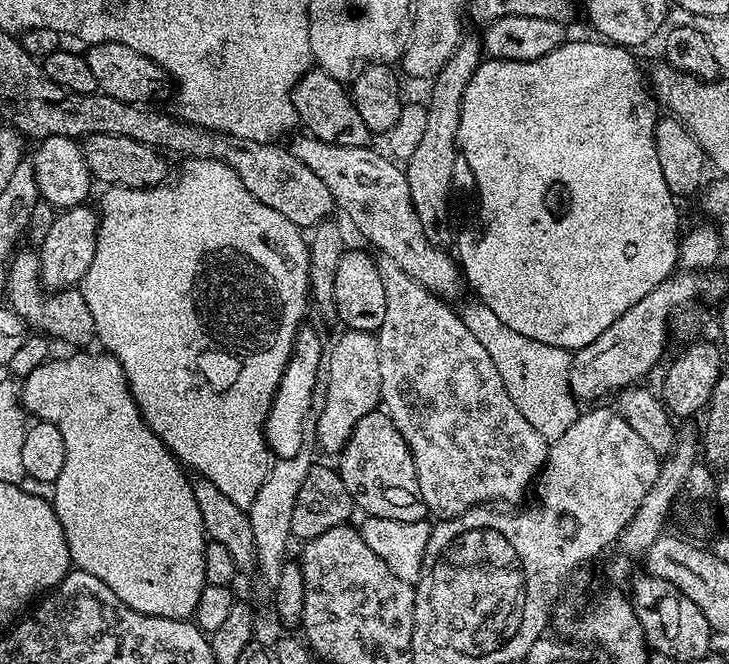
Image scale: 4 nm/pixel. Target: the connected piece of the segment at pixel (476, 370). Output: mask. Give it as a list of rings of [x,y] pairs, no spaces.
[[[381,259],[379,261],[380,273],[382,274],[382,290],[386,290],[386,322],[382,322],[378,333],[378,343],[380,345],[380,373],[382,374],[382,390],[380,391],[380,404],[383,411],[388,413],[390,419],[394,422],[394,426],[398,426],[398,434],[402,434],[402,438],[406,438],[406,446],[410,446],[410,454],[414,458],[414,470],[418,470],[418,490],[422,490],[422,498],[426,502],[429,513],[436,518],[447,518],[449,516],[457,516],[471,508],[481,506],[496,506],[499,500],[505,500],[505,505],[516,506],[521,503],[520,499],[528,492],[528,487],[533,487],[534,481],[539,477],[544,464],[548,461],[549,441],[542,438],[542,434],[538,434],[538,430],[534,430],[534,426],[530,426],[530,422],[526,422],[526,418],[522,418],[522,414],[518,414],[518,406],[514,406],[514,402],[510,402],[510,394],[506,394],[506,386],[502,386],[502,374],[498,374],[498,366],[494,366],[490,354],[486,354],[486,349],[482,346],[482,342],[478,342],[478,338],[474,338],[474,334],[470,334],[470,330],[466,330],[466,322],[463,315],[459,311],[456,312],[441,297],[435,296],[430,290],[426,290],[415,280],[410,278],[410,274],[406,274],[406,270],[402,270],[392,260]]]

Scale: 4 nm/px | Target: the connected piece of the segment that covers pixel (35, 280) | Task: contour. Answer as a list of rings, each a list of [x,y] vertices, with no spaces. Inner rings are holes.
[[[17,251],[8,264],[7,303],[13,312],[17,312],[29,329],[49,337],[60,337],[77,346],[88,346],[96,340],[94,314],[86,306],[86,298],[79,287],[67,287],[60,291],[47,292],[40,281],[40,257],[35,251]],[[20,252],[20,253],[19,253]]]

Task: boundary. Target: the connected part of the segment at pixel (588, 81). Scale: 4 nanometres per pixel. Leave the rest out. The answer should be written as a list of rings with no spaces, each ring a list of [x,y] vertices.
[[[569,39],[567,42],[559,44],[550,54],[546,54],[542,58],[531,60],[530,62],[485,59],[478,66],[474,78],[470,78],[470,86],[466,86],[466,94],[462,94],[462,110],[460,111],[460,125],[458,126],[458,148],[462,153],[463,163],[465,160],[468,163],[469,170],[472,171],[472,180],[476,183],[476,196],[480,199],[480,209],[476,212],[476,224],[462,229],[460,237],[456,240],[457,253],[455,252],[455,255],[458,257],[458,264],[462,269],[463,279],[466,281],[467,287],[469,284],[476,291],[475,299],[479,303],[485,304],[506,326],[510,326],[510,330],[514,330],[518,334],[526,334],[526,338],[534,338],[534,342],[542,342],[554,350],[560,350],[560,348],[575,350],[590,346],[590,342],[594,342],[594,338],[598,338],[598,334],[602,334],[602,330],[607,330],[609,326],[614,326],[614,322],[618,318],[622,318],[622,314],[626,314],[626,310],[630,310],[630,306],[642,302],[642,298],[646,298],[646,294],[650,294],[650,290],[654,290],[663,280],[667,280],[669,276],[673,275],[678,268],[680,238],[682,235],[680,212],[676,209],[678,200],[677,197],[672,195],[670,186],[666,186],[666,178],[662,178],[662,166],[658,163],[658,150],[656,149],[656,122],[658,119],[656,108],[658,109],[658,104],[654,99],[653,93],[650,91],[646,72],[643,72],[636,65],[636,60],[632,57],[635,55],[629,49],[621,48],[618,44],[601,42],[599,39],[596,39],[597,41],[571,40]]]

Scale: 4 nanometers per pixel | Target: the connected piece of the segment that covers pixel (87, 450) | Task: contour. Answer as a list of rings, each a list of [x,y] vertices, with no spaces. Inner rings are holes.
[[[80,350],[76,355],[61,360],[50,358],[42,366],[38,366],[38,370],[34,370],[34,374],[23,377],[22,380],[22,403],[25,413],[32,415],[33,412],[37,421],[45,420],[58,426],[58,430],[62,433],[62,442],[66,442],[66,458],[62,466],[62,474],[55,483],[58,499],[55,501],[54,507],[56,517],[62,522],[62,530],[66,534],[68,553],[72,564],[79,571],[94,574],[94,578],[106,582],[106,586],[110,586],[110,590],[114,590],[114,594],[118,594],[118,598],[122,598],[122,602],[126,602],[126,606],[130,606],[142,614],[171,620],[188,620],[195,613],[200,592],[206,583],[204,579],[206,533],[202,522],[202,510],[198,510],[198,502],[194,498],[193,481],[188,480],[189,473],[173,456],[172,451],[161,442],[158,434],[154,434],[154,430],[148,427],[144,415],[140,413],[140,407],[136,404],[136,399],[132,396],[122,366],[110,355],[95,356],[94,353],[88,351],[92,350]]]

